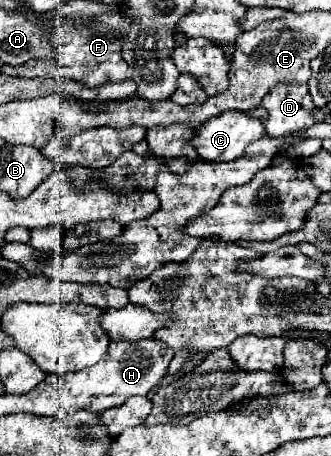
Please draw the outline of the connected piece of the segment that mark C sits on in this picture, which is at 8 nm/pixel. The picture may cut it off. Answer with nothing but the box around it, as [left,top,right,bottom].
[192,112,264,162]

